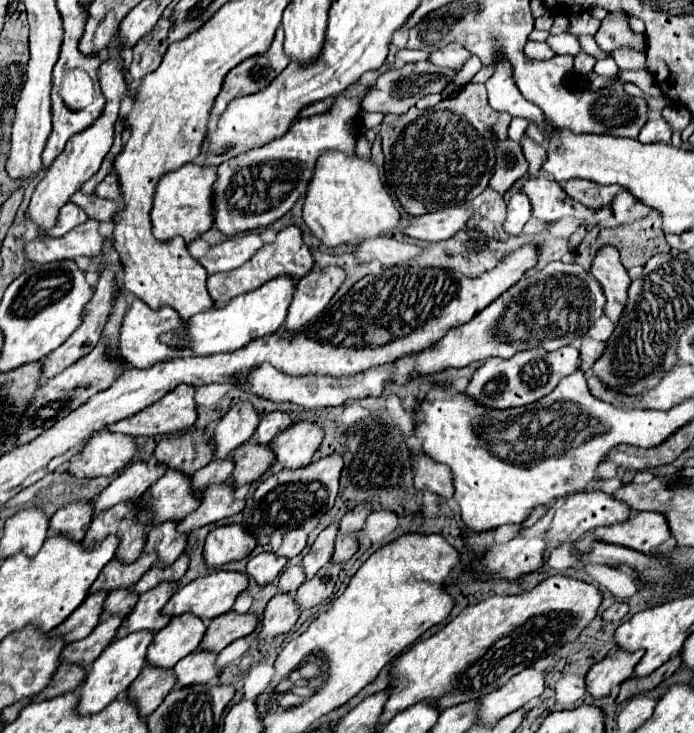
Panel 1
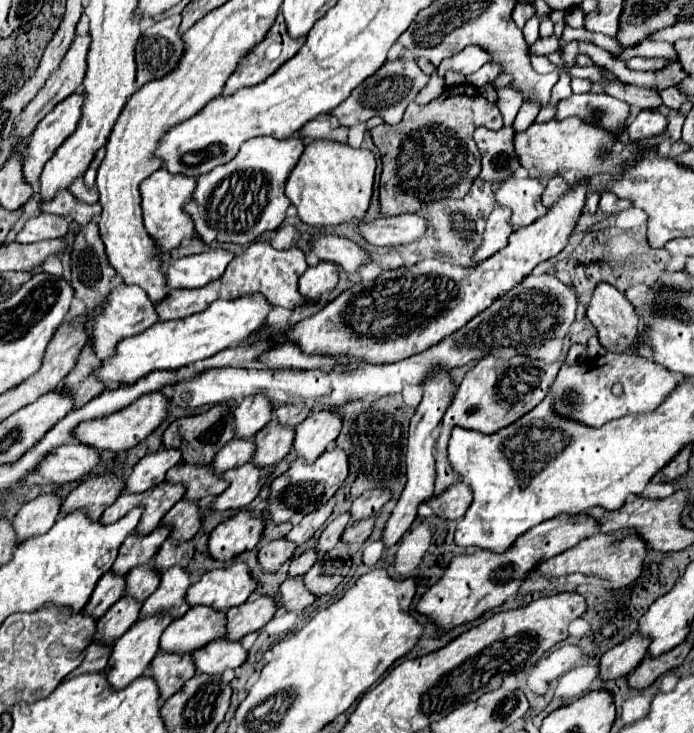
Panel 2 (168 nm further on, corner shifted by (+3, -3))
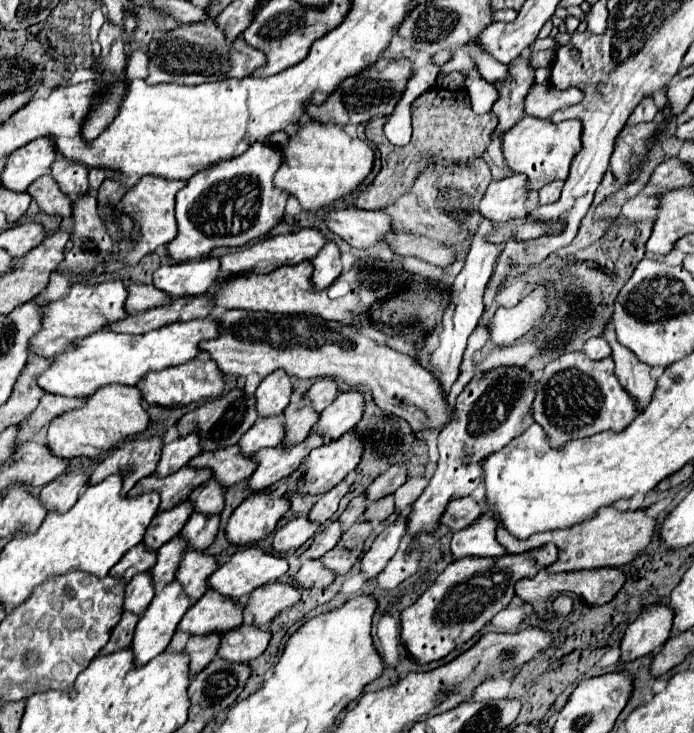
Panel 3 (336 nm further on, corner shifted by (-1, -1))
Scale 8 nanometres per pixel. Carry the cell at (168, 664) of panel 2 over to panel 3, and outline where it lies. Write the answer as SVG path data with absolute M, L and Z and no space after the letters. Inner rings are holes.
M207 634L207 636L191 636L183 654L189 656L189 676L195 676L201 672L213 658L215 648L219 648L219 634Z

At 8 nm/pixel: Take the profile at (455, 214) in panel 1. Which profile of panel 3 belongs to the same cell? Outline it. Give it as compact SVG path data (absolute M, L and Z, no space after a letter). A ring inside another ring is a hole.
M335 210L327 214L325 224L331 232L339 234L353 248L373 248L377 242L383 242L387 234L393 232L391 216L383 210Z

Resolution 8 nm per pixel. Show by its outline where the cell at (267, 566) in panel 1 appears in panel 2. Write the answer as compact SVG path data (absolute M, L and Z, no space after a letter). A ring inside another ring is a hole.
M279 538L279 540L273 540L273 542L265 544L259 550L259 564L261 564L261 568L267 570L267 572L281 568L281 564L285 564L293 556L295 548L297 546L293 542L287 542L285 538Z

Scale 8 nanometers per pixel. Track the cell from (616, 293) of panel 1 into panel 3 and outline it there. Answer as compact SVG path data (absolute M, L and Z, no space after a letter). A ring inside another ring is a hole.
M607 324L603 328L601 336L609 342L609 346L613 350L611 356L615 360L615 376L617 376L619 384L623 388L627 388L627 392L631 392L633 398L637 398L639 408L643 410L651 402L651 394L655 390L655 380L649 374L651 366L643 364L627 346L619 344L611 324Z

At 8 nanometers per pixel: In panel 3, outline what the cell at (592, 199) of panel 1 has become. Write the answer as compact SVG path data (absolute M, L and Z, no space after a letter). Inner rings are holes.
M555 180L555 182L547 184L547 186L543 186L539 190L539 204L555 202L559 198L559 194L561 194L561 188L563 188L563 180Z

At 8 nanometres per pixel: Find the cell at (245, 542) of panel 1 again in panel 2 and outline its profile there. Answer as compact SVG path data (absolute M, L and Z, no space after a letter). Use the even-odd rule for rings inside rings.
M241 510L235 516L223 520L209 538L209 554L215 560L229 562L245 550L255 548L265 528L263 516L255 516L249 510Z

